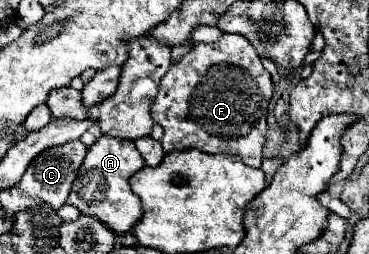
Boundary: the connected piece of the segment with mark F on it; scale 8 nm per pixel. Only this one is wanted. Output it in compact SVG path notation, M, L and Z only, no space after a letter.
M222 33L216 43L194 43L194 47L172 63L160 81L160 91L152 103L152 119L162 125L162 147L166 153L182 149L198 149L204 153L238 155L250 167L260 167L266 137L266 111L274 93L272 75L260 63L252 43L238 33Z

